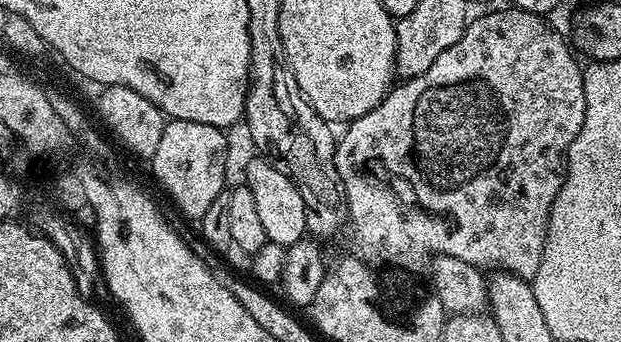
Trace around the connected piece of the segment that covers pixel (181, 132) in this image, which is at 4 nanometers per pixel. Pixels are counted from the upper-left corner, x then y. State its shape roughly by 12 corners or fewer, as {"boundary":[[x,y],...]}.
{"boundary":[[168,120],[149,158],[187,217],[227,181],[227,136]]}

